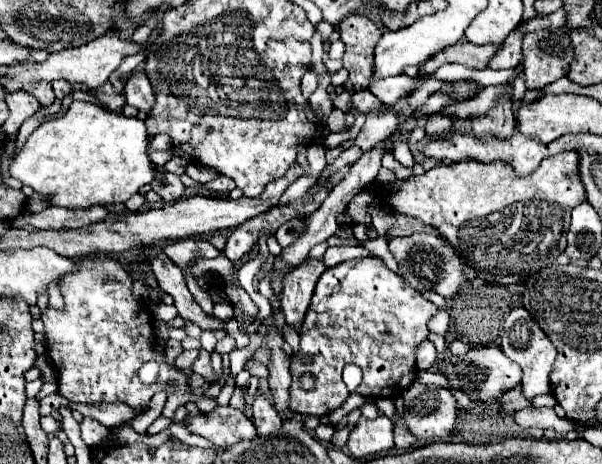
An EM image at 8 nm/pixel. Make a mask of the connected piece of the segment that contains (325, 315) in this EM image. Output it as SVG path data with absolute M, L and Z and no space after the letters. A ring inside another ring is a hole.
M356 258L342 262L334 268L328 268L314 290L314 298L310 302L308 314L300 328L300 352L292 358L290 374L292 374L292 386L290 386L290 408L292 412L298 412L302 416L328 416L336 408L340 408L346 398L350 396L350 390L346 388L342 380L342 370L346 364L360 366L364 378L362 384L356 388L356 394L368 396L368 398L396 398L404 390L410 388L410 384L416 380L416 348L428 338L428 322L432 316L436 316L438 308L426 300L420 292L412 290L398 274L394 274L380 258ZM312 372L316 376L314 390L302 390L298 384L300 374Z

